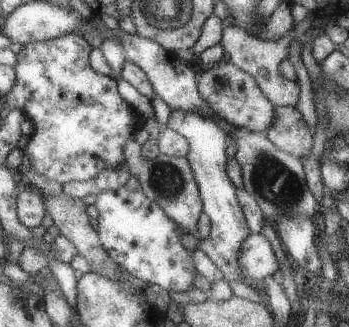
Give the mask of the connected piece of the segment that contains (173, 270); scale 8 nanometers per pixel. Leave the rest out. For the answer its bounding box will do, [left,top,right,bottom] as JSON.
[95,186,197,292]

